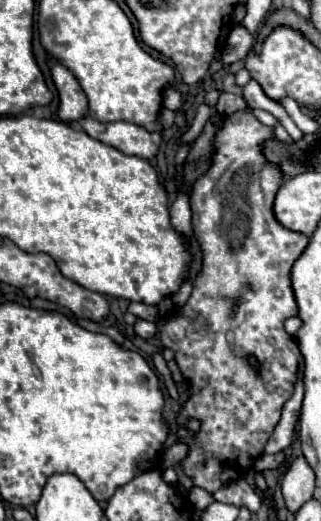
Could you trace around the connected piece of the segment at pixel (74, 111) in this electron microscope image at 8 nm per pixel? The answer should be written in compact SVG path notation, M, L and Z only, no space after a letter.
M50 58L48 60L50 66L50 74L52 74L52 82L58 90L58 118L64 122L74 122L78 118L82 118L88 110L88 102L84 98L84 90L80 90L80 84L76 82L76 78L72 76L72 72L62 66L58 60Z

